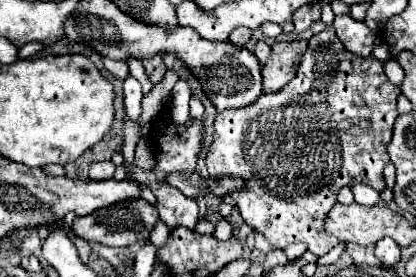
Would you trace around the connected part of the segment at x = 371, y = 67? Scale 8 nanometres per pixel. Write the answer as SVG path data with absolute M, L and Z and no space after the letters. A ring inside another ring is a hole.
M333 28L323 30L309 40L297 76L285 88L275 94L261 94L251 106L239 110L223 110L217 114L213 126L213 144L205 156L209 176L223 178L223 174L241 174L239 178L247 178L247 186L243 186L243 190L235 190L235 194L229 196L235 200L245 224L263 234L275 248L283 250L287 244L305 242L309 252L323 256L339 242L329 238L323 230L323 218L327 210L331 210L337 202L337 192L343 186L355 184L367 184L377 192L385 188L383 168L389 162L387 144L391 140L395 118L399 116L399 94L399 86L391 84L385 76L385 62L377 60L375 56L361 58L349 52L339 42Z

